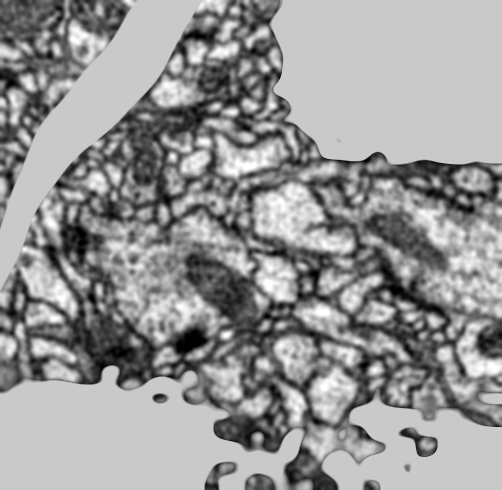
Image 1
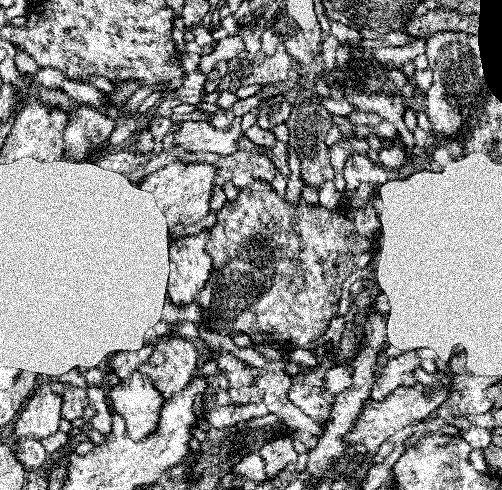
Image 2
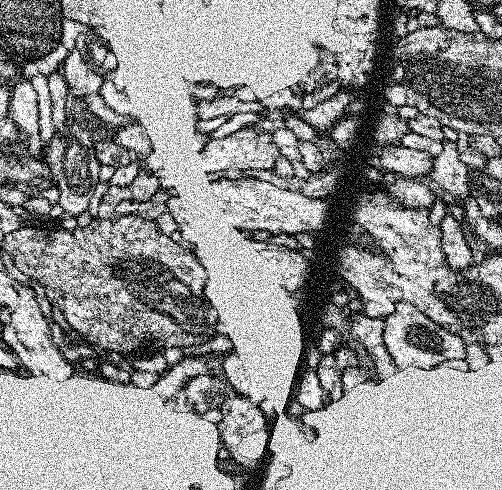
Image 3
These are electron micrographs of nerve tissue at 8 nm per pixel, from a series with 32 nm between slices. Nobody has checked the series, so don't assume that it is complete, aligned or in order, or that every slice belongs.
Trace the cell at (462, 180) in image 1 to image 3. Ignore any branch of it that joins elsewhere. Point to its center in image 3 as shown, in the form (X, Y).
(407, 162)

